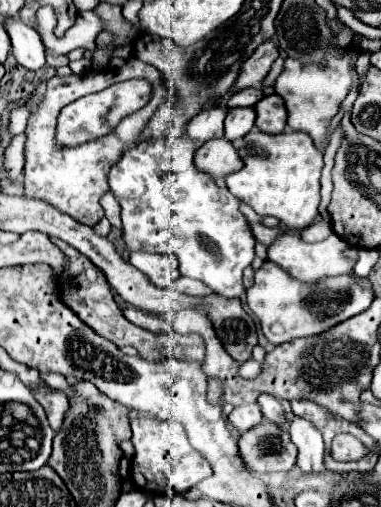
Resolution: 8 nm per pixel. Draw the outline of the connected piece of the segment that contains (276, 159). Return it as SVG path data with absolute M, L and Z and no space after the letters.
M251 130L247 136L243 136L241 140L235 142L237 154L243 160L243 168L239 172L229 174L227 180L227 188L229 192L239 198L243 204L251 206L257 214L261 216L275 216L277 220L281 220L287 228L291 230L303 230L309 224L313 224L315 216L319 214L319 178L321 178L321 168L323 168L323 154L313 146L313 140L309 138L309 134L305 132L283 132L283 134L265 134L261 130Z

